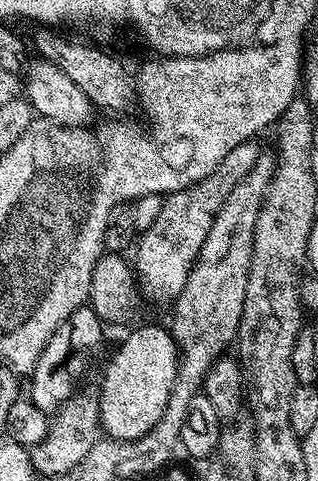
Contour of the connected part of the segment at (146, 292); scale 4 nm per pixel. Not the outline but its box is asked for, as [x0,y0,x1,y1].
[134,141,261,304]

